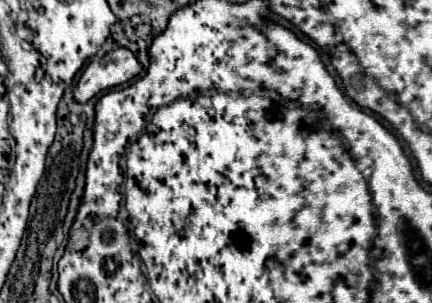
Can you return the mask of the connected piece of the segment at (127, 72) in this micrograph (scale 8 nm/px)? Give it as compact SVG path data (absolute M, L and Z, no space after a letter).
M127 48L107 52L103 58L91 60L91 64L83 70L73 90L73 98L79 104L85 104L99 92L125 84L127 80L137 76L139 70L141 70L141 64Z

